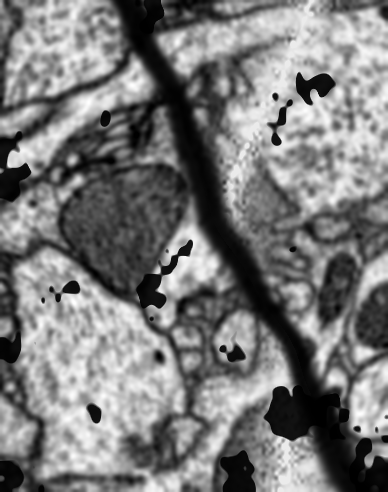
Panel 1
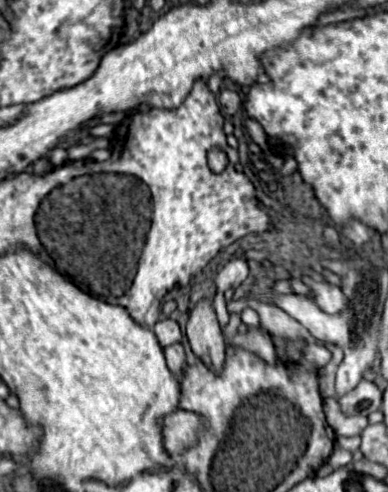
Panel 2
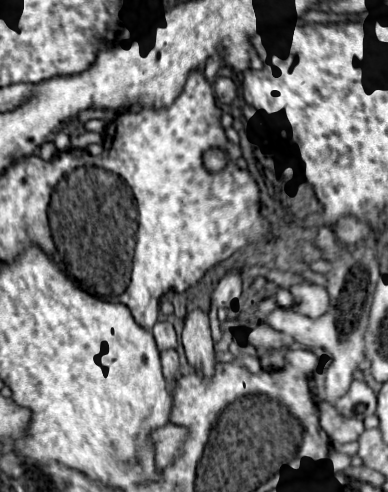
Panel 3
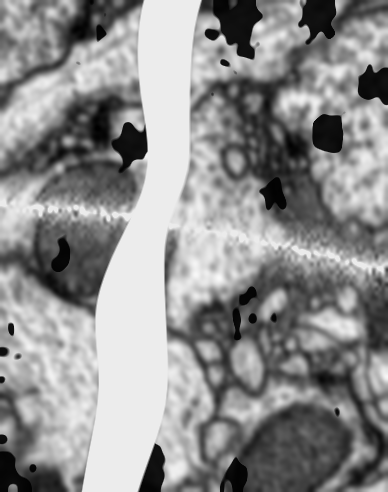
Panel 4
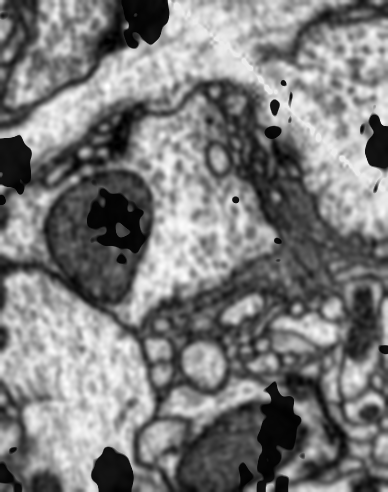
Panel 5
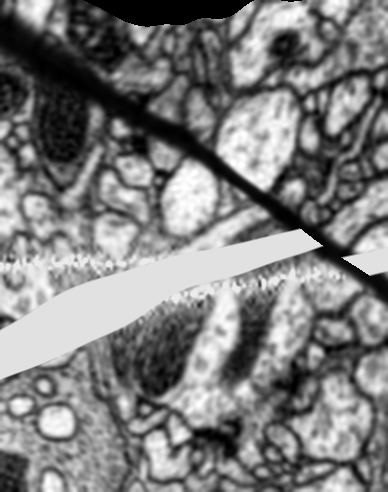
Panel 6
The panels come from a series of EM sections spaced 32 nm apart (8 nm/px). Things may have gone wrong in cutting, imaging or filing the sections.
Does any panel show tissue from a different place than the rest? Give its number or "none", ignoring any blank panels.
6

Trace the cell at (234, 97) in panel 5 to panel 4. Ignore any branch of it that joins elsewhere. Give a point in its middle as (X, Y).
(253, 102)

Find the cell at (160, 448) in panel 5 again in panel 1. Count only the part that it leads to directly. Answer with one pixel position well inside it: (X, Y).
(181, 432)

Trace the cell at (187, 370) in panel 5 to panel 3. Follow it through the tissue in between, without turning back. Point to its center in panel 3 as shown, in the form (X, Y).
(198, 341)

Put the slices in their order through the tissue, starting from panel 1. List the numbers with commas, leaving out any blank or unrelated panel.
1, 3, 2, 4, 5

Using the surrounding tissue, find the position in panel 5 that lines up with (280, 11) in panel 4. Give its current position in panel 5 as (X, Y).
(244, 4)

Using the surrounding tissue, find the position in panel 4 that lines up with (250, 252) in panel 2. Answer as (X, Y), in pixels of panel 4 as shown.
(288, 273)

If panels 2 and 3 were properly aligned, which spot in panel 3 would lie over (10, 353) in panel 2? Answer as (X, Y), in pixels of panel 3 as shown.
(11, 357)

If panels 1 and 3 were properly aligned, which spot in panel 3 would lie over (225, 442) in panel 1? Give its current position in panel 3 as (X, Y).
(201, 445)

